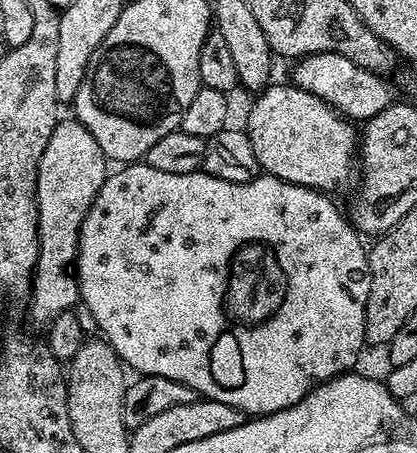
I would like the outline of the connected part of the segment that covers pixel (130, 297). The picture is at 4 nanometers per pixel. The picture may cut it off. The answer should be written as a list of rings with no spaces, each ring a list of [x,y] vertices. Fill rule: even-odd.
[[[134,162],[116,170],[118,172],[110,171],[106,175],[99,194],[95,194],[95,202],[91,202],[91,210],[87,210],[87,218],[83,218],[75,261],[75,279],[80,303],[91,310],[96,331],[115,350],[122,364],[132,371],[134,368],[134,373],[143,376],[175,378],[175,382],[191,386],[198,397],[227,402],[227,406],[235,406],[253,418],[287,410],[298,404],[312,388],[334,380],[337,376],[344,376],[358,367],[356,364],[361,356],[361,347],[367,344],[365,319],[367,294],[371,290],[369,253],[362,233],[353,227],[344,211],[337,209],[332,195],[315,188],[283,182],[268,174],[240,184],[215,178],[204,170],[191,174],[167,174],[144,162]]]

